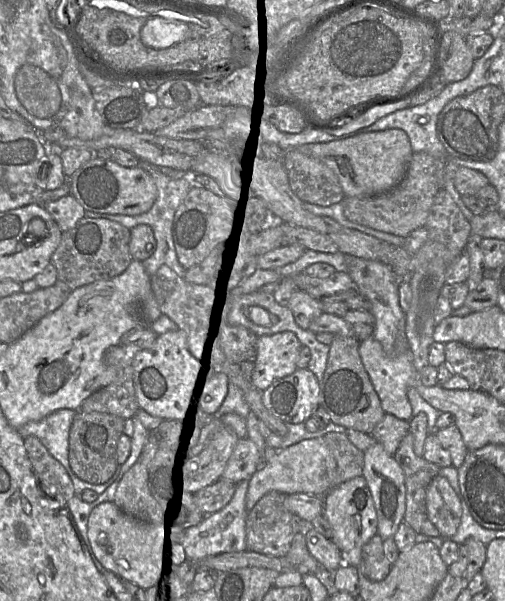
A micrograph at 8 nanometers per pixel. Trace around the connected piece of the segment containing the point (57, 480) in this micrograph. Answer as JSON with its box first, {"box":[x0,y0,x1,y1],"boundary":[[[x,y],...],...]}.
{"box":[24,436,74,507],"boundary":[[[28,436],[24,439],[25,449],[31,462],[33,471],[40,485],[48,487],[45,502],[53,507],[66,507],[67,502],[74,497],[74,487],[65,468],[51,456],[43,443],[34,436]]]}

